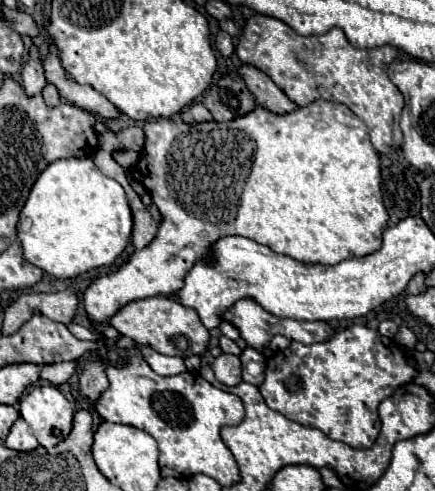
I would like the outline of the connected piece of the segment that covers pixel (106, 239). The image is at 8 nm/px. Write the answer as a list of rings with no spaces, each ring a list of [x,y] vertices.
[[[73,157],[73,159],[53,161],[37,177],[25,201],[25,207],[21,209],[17,235],[23,247],[23,255],[29,263],[33,263],[35,267],[43,269],[53,277],[75,279],[79,275],[89,273],[91,269],[115,263],[129,243],[131,229],[133,229],[133,215],[123,187],[115,179],[105,177],[95,167],[91,157]]]

